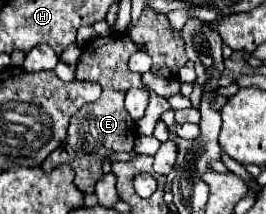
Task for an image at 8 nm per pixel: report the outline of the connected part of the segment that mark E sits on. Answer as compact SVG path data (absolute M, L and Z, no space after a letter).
M109 34L105 38L91 40L83 46L83 54L77 62L75 78L77 80L97 80L97 82L101 82L101 88L103 88L103 94L99 100L79 108L71 116L71 124L67 128L67 138L63 142L63 150L69 154L69 166L75 172L75 186L83 194L93 194L95 182L99 180L99 176L103 176L101 162L93 154L93 152L97 152L97 148L103 148L103 160L109 156L111 150L115 150L115 152L131 152L133 150L137 132L135 132L135 122L131 122L129 112L123 106L123 98L125 98L125 92L133 84L141 82L141 74L131 72L127 66L131 54L135 54L141 48L143 46L135 44L127 34Z

